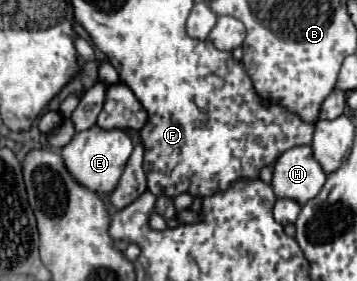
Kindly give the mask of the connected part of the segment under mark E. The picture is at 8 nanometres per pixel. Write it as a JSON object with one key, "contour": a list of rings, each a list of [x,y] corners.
{"contour":[[[97,125],[87,131],[75,133],[75,137],[65,147],[61,147],[61,155],[67,171],[71,171],[73,179],[79,185],[95,193],[111,193],[115,189],[131,151],[133,151],[133,143],[125,131],[119,131],[119,129],[103,131]]]}

